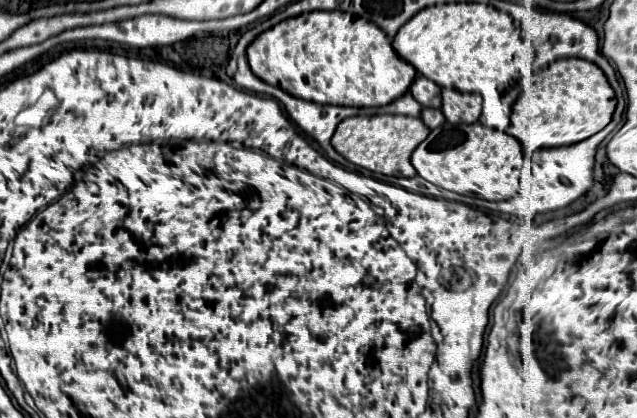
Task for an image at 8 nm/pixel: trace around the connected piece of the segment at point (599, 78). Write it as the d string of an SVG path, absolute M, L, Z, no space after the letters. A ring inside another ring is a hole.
M558 59L558 61L550 63L546 69L524 77L522 93L516 99L516 103L512 105L510 127L506 129L506 133L510 133L512 137L516 137L522 143L526 157L532 157L532 153L536 149L572 145L572 143L584 141L584 139L592 137L594 133L602 131L612 119L614 107L616 107L614 91L610 87L606 75L600 71L600 67L596 67L594 63L584 61L584 59Z

